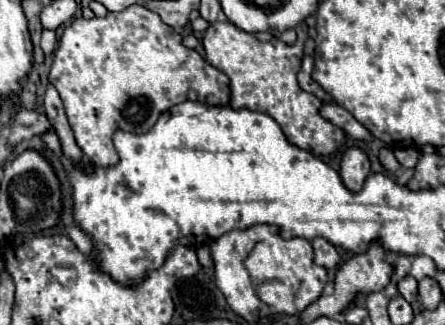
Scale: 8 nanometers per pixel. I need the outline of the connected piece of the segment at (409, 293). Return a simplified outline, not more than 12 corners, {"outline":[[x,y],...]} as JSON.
{"outline":[[411,275],[399,283],[409,303],[417,299],[417,281]]}

